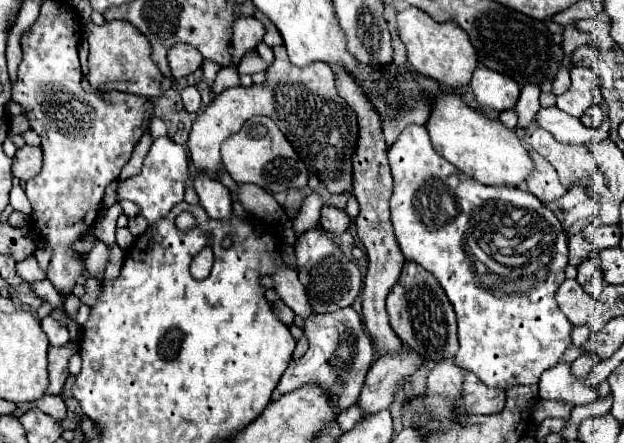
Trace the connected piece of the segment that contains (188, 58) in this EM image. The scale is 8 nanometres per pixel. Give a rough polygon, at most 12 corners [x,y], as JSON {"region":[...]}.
{"region":[[187,43],[167,53],[173,77],[187,77],[201,67],[203,55]]}

